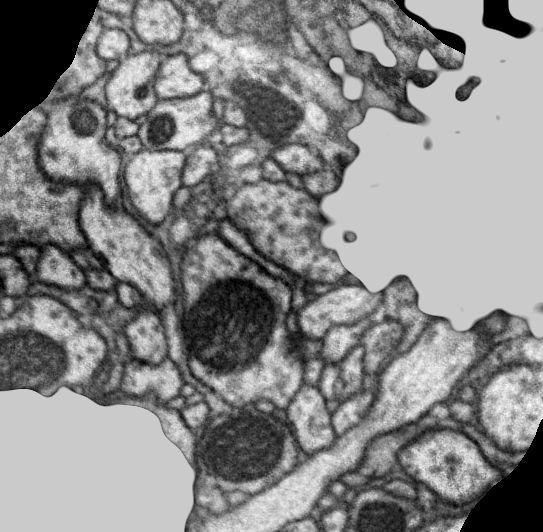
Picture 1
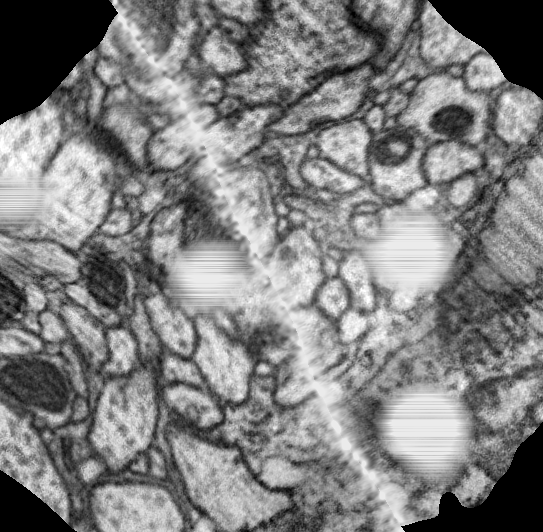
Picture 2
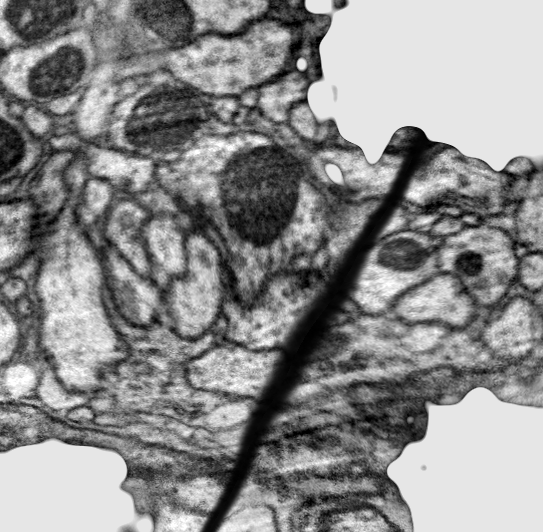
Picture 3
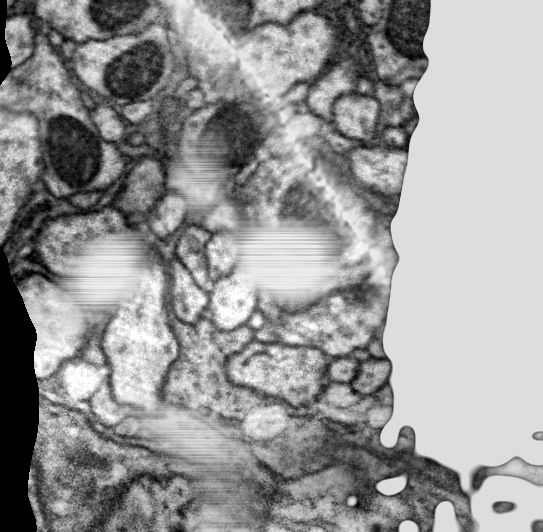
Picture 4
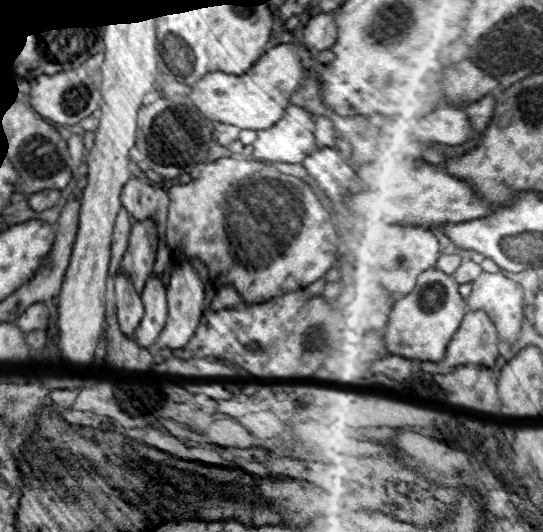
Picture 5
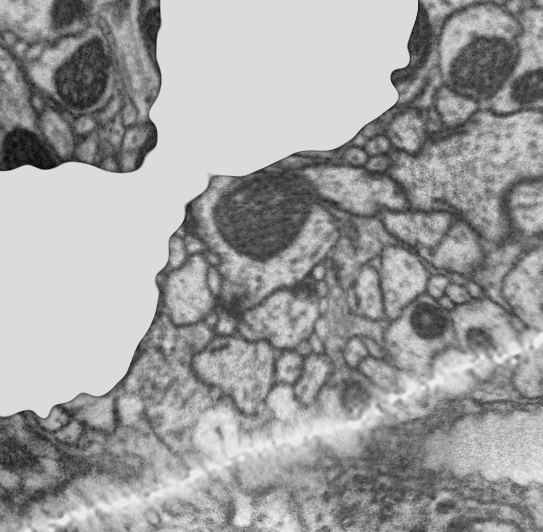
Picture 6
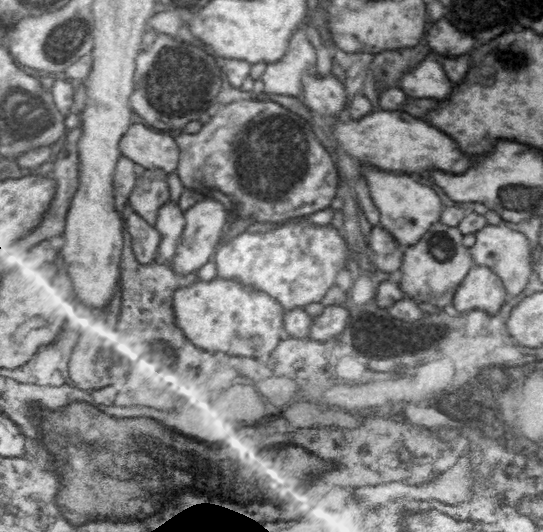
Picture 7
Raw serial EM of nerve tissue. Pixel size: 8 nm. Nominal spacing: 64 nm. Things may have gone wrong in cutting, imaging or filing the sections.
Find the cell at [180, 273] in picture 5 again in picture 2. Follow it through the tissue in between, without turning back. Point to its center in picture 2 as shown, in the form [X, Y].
[227, 369]

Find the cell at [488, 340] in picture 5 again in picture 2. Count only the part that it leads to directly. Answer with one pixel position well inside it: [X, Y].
[448, 160]

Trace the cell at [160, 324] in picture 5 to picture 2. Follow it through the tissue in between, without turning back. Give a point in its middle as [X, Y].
[175, 329]

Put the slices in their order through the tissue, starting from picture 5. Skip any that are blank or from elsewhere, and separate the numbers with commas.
5, 7, 1, 3, 4, 6, 2

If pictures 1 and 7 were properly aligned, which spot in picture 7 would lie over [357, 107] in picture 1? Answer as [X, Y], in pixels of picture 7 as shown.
[324, 398]

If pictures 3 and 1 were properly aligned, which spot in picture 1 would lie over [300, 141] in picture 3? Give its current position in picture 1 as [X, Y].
[169, 339]

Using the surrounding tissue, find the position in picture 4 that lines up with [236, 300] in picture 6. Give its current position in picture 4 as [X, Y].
[284, 309]

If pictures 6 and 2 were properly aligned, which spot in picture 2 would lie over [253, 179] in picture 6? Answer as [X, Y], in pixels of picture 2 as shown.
[182, 207]

